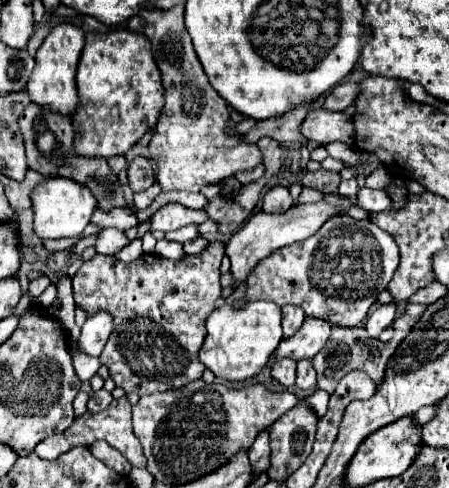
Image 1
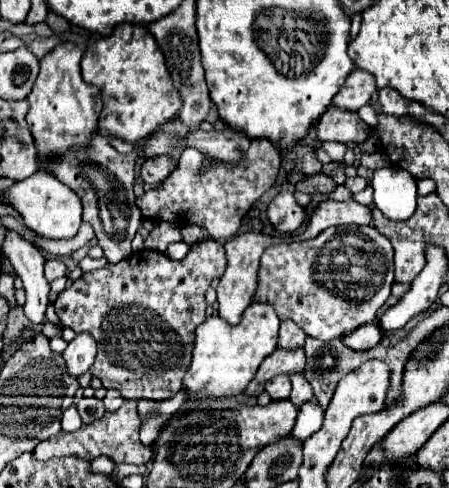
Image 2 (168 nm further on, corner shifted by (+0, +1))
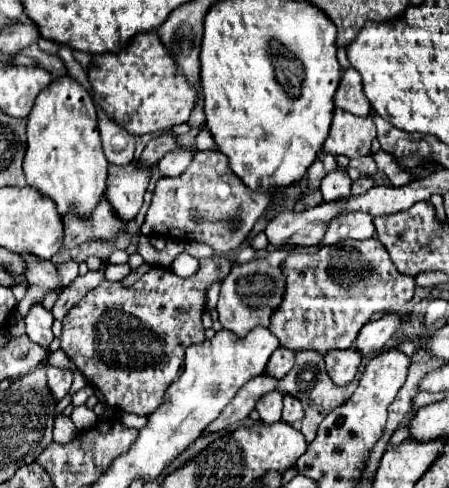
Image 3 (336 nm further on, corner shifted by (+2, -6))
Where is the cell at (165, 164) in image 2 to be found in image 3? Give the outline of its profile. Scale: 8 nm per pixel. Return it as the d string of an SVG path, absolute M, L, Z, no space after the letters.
M173 151L171 155L165 155L165 159L157 163L157 167L163 177L177 177L189 167L191 159L193 159L193 153L189 151Z

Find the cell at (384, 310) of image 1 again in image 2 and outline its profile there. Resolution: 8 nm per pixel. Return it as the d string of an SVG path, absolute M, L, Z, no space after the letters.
M377 322L363 324L361 328L357 328L357 332L351 332L347 336L343 336L345 346L353 348L357 352L363 352L363 350L369 350L369 348L377 346L379 340L381 340L381 332L377 328L379 328Z

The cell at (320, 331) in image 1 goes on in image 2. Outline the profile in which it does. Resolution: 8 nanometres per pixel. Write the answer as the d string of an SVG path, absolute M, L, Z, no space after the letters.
M297 348L297 350L275 350L271 356L267 356L255 378L249 382L249 386L243 390L245 396L259 396L263 392L263 384L267 380L271 380L273 376L277 374L295 374L295 372L303 372L303 366L305 366L305 352L303 348Z

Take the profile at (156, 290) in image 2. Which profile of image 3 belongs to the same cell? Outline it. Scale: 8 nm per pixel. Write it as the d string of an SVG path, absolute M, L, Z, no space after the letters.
M213 255L201 259L197 273L191 277L179 277L167 267L155 265L131 287L125 287L121 281L103 281L63 317L61 349L75 363L77 371L85 375L87 383L105 395L105 401L111 407L117 407L123 413L151 415L163 403L167 387L181 375L185 349L205 339L205 329L201 325L201 313L205 311L205 291L211 283L221 283L229 275L229 269L229 259Z

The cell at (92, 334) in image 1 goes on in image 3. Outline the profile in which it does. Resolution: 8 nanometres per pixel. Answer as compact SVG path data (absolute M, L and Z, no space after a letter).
M47 365L47 379L49 379L49 387L55 395L55 399L63 399L73 383L73 369L65 369L65 367L53 367Z

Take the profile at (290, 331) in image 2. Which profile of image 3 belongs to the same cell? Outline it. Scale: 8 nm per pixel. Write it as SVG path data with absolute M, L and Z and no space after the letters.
M277 347L275 353L271 355L269 363L267 363L265 373L275 375L275 379L281 379L281 377L285 377L289 373L293 363L295 363L295 353L291 349L287 349L287 347Z

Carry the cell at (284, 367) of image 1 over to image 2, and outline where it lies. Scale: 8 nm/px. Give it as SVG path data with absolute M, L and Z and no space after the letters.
M275 376L265 384L265 392L271 396L271 400L285 400L291 392L291 380L289 376Z

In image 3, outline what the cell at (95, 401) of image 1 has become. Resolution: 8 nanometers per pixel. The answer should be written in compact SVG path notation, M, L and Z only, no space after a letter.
M85 405L75 407L75 409L73 409L73 413L71 413L71 419L73 419L79 432L87 429L89 430L91 427L95 427L98 423L97 415L95 415L89 407L85 407Z

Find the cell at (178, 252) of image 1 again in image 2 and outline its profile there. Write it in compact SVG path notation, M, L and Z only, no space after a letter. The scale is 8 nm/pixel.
M173 242L167 248L167 256L171 260L183 260L187 256L187 252L189 252L189 246L185 242Z

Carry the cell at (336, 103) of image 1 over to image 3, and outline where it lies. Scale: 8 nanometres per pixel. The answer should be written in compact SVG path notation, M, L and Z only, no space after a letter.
M351 67L343 73L343 79L335 93L335 107L345 109L359 117L367 117L371 111L371 103L361 87L361 75Z

